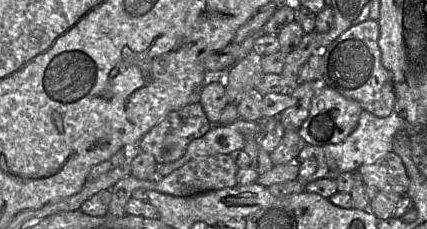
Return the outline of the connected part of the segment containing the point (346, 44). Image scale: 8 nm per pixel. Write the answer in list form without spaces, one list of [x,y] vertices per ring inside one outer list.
[[[375,20],[351,26],[322,53],[320,85],[328,86],[344,97],[356,100],[364,111],[377,117],[387,117],[394,110],[395,93],[391,73],[383,66],[378,45],[379,24]]]

